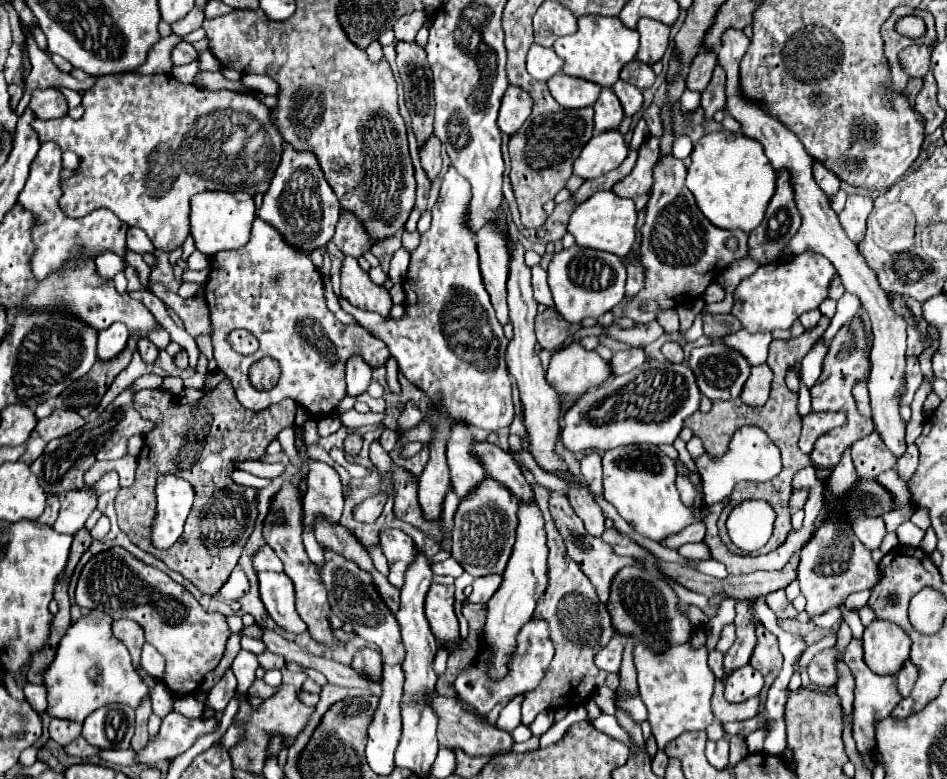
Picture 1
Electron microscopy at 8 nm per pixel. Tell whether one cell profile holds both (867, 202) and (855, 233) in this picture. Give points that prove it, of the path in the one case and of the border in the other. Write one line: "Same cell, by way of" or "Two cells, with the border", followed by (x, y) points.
Same cell, by way of (862, 218)

